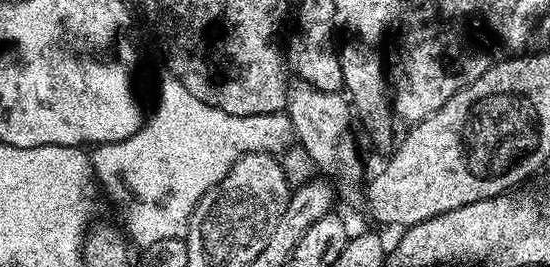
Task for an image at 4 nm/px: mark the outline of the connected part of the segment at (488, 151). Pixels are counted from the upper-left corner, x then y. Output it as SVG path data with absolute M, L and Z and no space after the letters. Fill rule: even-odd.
M499 92L486 93L487 96L477 99L470 105L468 120L463 133L464 141L480 156L487 158L492 175L498 175L518 163L520 157L534 148L534 130L531 127L534 116L521 95Z

